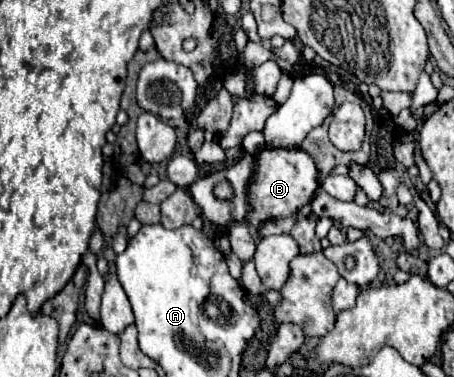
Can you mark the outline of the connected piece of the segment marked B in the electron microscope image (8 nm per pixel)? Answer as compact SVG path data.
M263 148L255 162L255 178L249 186L249 198L251 198L251 214L249 224L259 226L261 222L273 220L273 218L285 218L293 214L299 206L309 204L311 196L317 188L317 168L309 154L303 150L281 150L281 148Z

